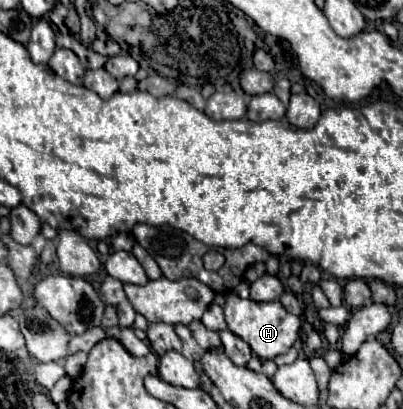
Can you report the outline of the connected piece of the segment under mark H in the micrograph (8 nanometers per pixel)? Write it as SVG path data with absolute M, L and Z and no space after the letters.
M229 292L223 310L225 310L227 328L239 338L243 338L251 346L253 354L257 354L261 360L273 360L275 356L285 354L299 336L301 320L295 314L287 312L277 300L275 302L255 302L255 300L243 300L235 292Z

